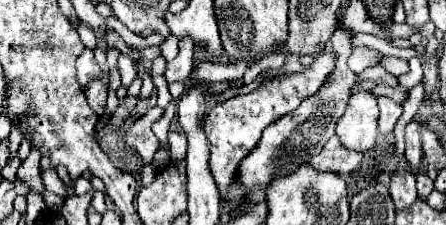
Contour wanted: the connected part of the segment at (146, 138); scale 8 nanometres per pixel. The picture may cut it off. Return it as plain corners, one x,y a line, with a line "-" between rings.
158,106
150,108
142,118
138,118
138,120
133,123
132,128
126,132
126,138
124,138
128,144
132,144
132,146
140,152
140,156
144,158
146,164
152,162
154,152
159,149
159,140
152,130
150,130
150,126
152,126
158,118
162,118
162,114
164,114
162,108
158,108

